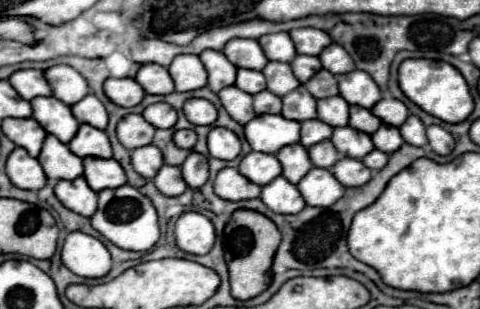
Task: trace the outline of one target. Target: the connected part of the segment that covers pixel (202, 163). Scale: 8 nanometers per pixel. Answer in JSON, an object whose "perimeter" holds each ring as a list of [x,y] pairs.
{"perimeter":[[[192,151],[186,161],[182,163],[182,177],[188,183],[188,187],[198,189],[208,181],[208,159],[202,153]]]}

